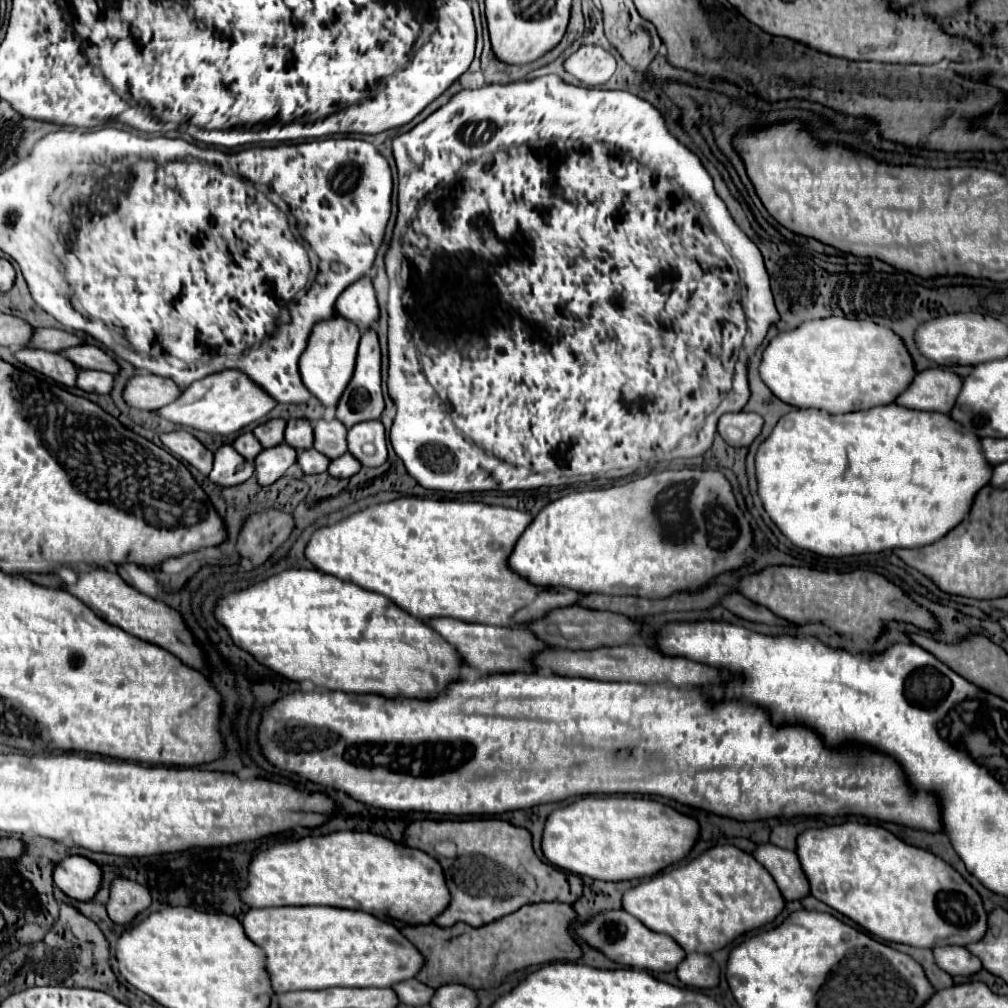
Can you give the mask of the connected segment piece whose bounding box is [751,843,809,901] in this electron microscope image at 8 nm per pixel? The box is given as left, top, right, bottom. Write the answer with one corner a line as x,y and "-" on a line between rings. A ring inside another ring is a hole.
761,843
753,849
751,855
771,873
781,895
787,901
801,899
809,893
809,883
805,873
801,871
795,851
779,849
777,845
771,843

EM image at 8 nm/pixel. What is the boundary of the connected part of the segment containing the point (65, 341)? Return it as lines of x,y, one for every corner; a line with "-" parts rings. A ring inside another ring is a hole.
33,329
33,335
29,339
29,343
25,347
31,349
43,349
43,351
63,351
67,347
79,345
83,343
79,337
75,337
73,333
61,331
61,329

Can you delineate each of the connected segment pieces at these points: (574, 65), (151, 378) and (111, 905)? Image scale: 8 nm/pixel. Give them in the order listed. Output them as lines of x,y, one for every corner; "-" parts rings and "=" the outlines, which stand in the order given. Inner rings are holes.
581,45
565,59
563,69
579,79
585,87
597,87
605,85
613,75
615,59
609,51
597,45
=
139,373
127,381
123,389
123,401
135,409
155,411
163,405
169,405
169,401
173,401
179,393
181,389
171,379
151,373
=
117,877
111,881
109,901
105,907
107,907
109,917
115,923
119,925
129,923
137,913
141,913
149,905
151,905
151,895
143,885
123,879
123,877

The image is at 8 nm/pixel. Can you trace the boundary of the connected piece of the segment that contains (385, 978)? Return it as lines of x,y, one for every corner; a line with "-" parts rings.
281,906
251,909
243,917
245,935
265,951
265,969
275,993
329,987
391,987
411,979
423,965
421,953
391,923
363,911
329,906

